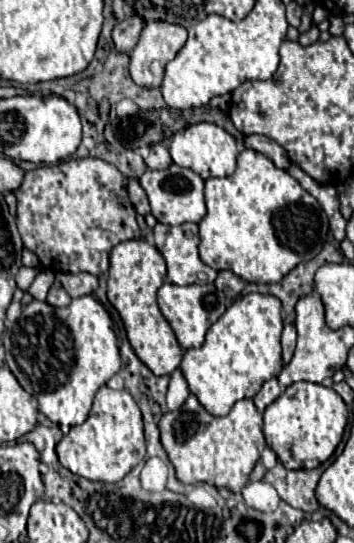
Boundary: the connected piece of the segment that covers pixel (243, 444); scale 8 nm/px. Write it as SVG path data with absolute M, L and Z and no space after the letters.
M191 394L183 408L167 412L161 418L159 430L161 444L181 482L207 482L231 492L241 492L249 472L267 446L263 438L263 412L253 404L253 400L239 400L227 416L213 416Z

